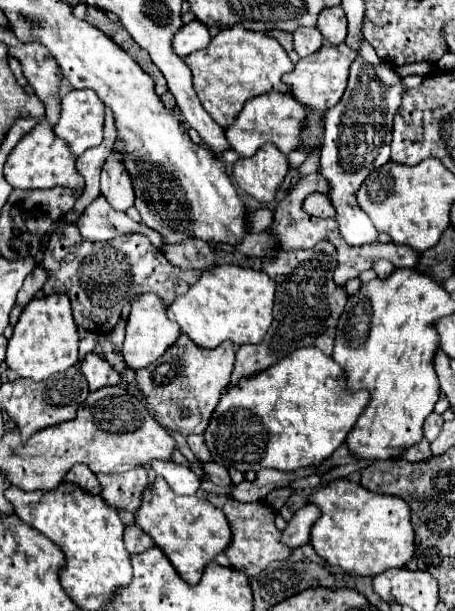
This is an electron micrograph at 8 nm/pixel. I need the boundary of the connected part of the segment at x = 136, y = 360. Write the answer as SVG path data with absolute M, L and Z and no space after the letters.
M155 293L141 295L139 299L133 301L131 315L127 319L127 335L123 341L123 359L127 367L133 371L145 369L147 365L151 365L155 359L159 359L165 353L165 349L179 337L179 333L181 333L179 325L167 319L165 307L159 301L159 297L155 297Z

